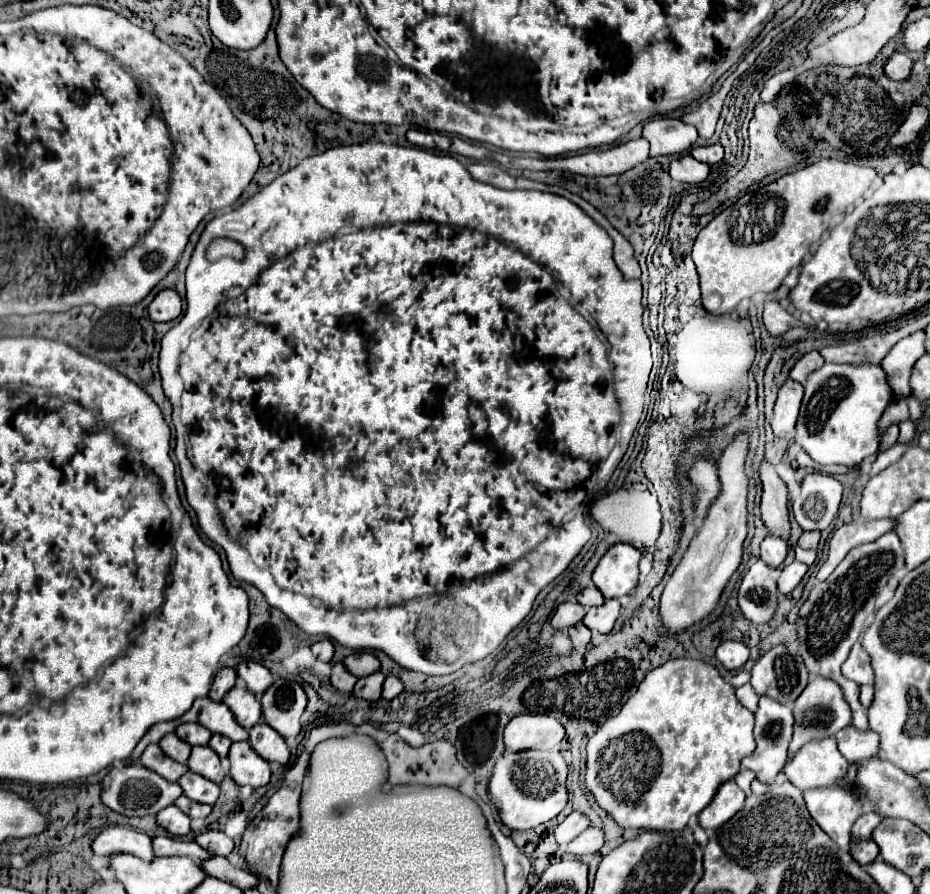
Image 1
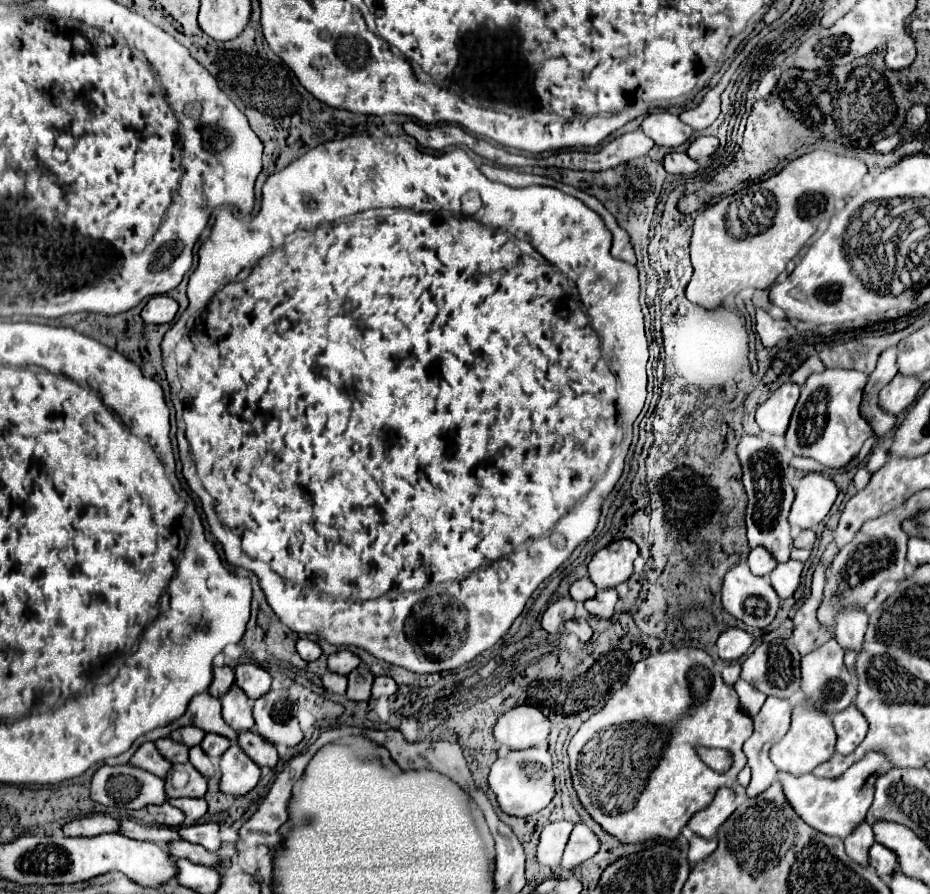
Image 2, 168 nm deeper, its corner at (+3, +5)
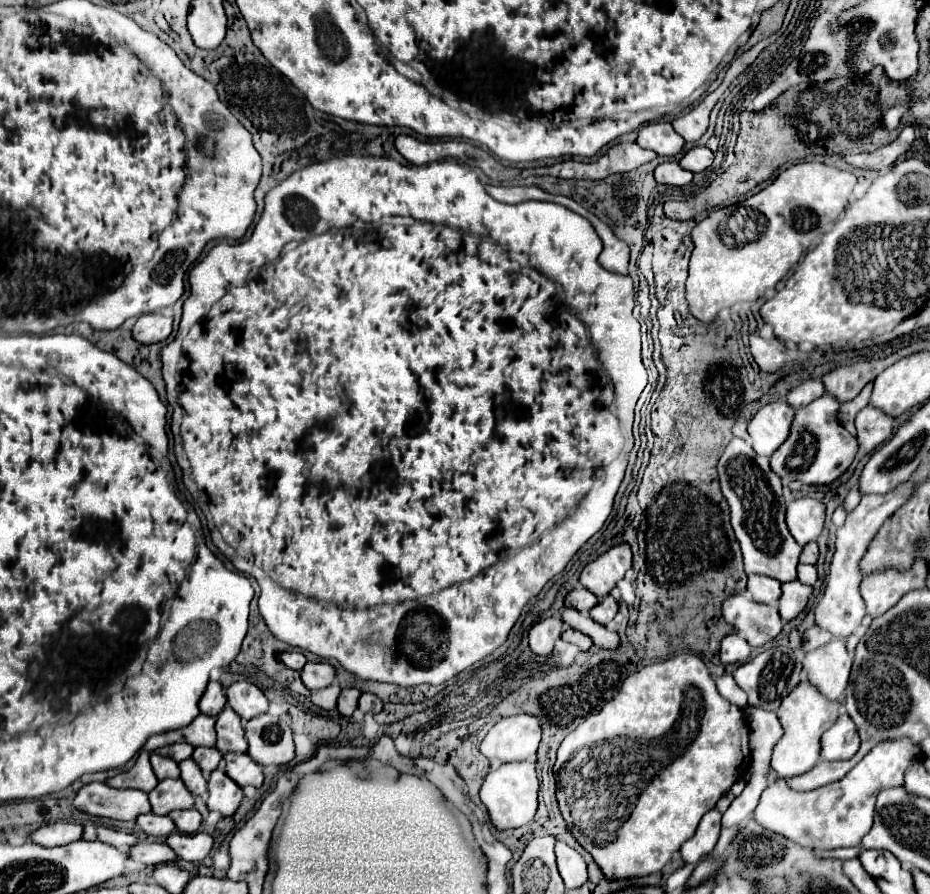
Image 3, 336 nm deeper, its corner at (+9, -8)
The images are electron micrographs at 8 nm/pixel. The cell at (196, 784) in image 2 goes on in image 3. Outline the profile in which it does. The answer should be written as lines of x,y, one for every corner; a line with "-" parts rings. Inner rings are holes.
164,779
148,793
152,813
168,815
174,809
190,809
194,807
194,795
186,789
180,779

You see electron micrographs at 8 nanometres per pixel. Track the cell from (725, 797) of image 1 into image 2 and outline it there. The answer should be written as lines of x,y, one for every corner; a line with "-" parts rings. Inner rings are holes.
720,788
708,808
692,816
688,828
702,838
714,838
724,820
736,810
736,794
732,788

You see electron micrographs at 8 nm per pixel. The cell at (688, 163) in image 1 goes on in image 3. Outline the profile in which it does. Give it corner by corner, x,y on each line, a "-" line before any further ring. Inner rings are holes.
666,161
666,163
660,163
656,167
656,173
654,173
656,181
658,183
664,183
664,185
676,185
676,187
682,187
682,185
688,185
692,181
692,173
682,169
676,161

